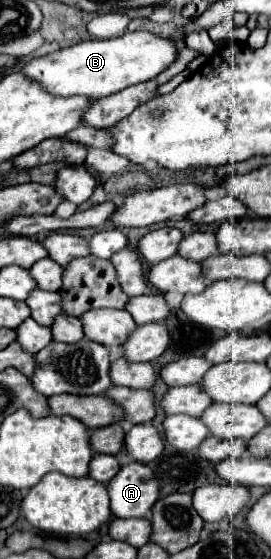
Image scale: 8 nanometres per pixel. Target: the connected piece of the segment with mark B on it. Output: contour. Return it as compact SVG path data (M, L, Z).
M127 32L109 40L85 40L75 46L29 60L21 74L35 80L45 92L53 96L85 96L99 100L111 96L127 86L153 80L177 58L177 48L171 38L161 38L149 32Z

